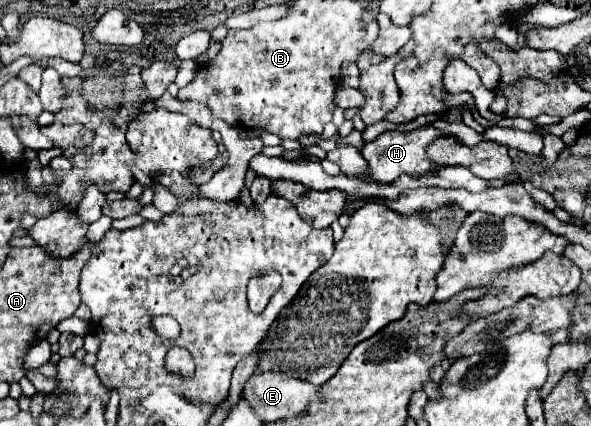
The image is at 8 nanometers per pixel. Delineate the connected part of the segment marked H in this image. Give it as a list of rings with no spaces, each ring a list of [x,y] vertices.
[[[422,126],[412,132],[398,132],[398,130],[382,132],[374,142],[366,144],[362,150],[362,156],[366,158],[368,168],[370,168],[370,174],[366,178],[376,180],[376,182],[392,182],[400,174],[408,174],[408,176],[426,174],[432,168],[432,164],[426,156],[426,146],[428,146],[428,142],[432,142],[438,136],[442,136],[442,132],[438,132],[432,126]]]

